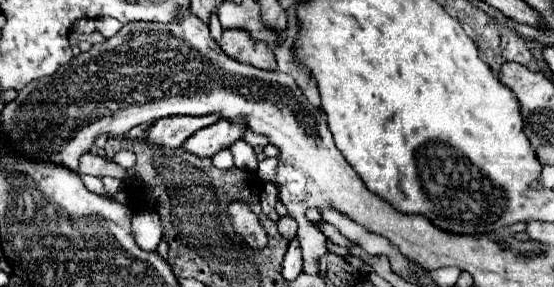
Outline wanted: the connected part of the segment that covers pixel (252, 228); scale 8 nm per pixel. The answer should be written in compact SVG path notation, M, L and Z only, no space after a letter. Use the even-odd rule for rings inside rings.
M239 199L229 201L227 213L231 217L233 231L243 239L243 243L247 247L251 247L253 251L259 251L259 249L263 249L267 245L265 229L261 227L257 215L243 201L239 201Z

